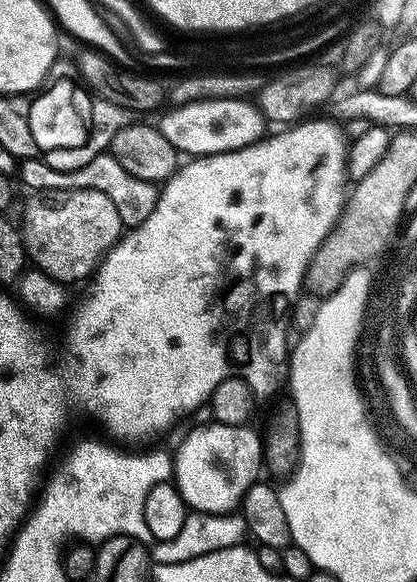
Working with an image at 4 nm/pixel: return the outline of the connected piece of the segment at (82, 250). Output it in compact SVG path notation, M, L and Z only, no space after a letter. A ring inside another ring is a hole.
M64 189L33 193L25 205L25 251L28 260L51 279L62 283L88 282L102 259L123 236L115 203L103 191Z

